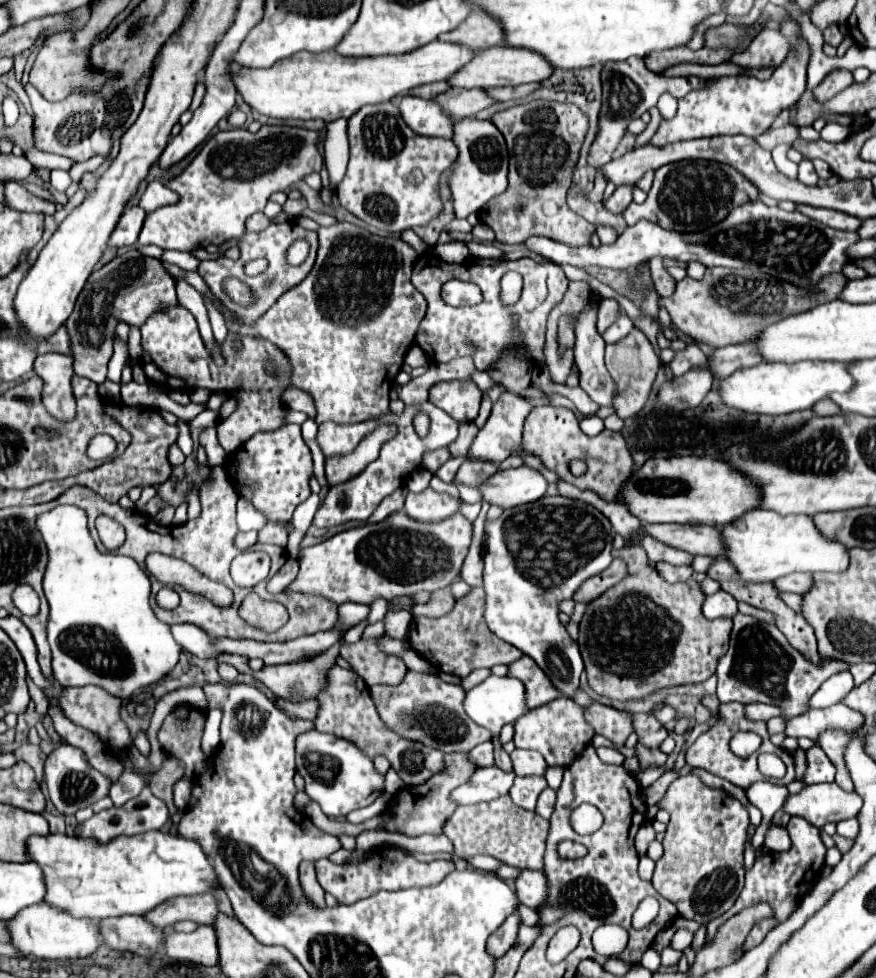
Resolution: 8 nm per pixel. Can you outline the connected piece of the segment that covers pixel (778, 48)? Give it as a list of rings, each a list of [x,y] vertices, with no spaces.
[[[762,30],[750,44],[750,48],[738,56],[732,56],[728,62],[734,62],[742,68],[768,68],[780,66],[786,58],[788,44],[778,30]]]

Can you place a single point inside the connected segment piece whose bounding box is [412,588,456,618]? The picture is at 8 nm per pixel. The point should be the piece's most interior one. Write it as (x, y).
(441, 602)

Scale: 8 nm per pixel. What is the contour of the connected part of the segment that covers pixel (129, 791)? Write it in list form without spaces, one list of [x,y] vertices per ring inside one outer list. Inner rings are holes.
[[[124,770],[120,780],[116,784],[112,784],[112,788],[110,788],[110,798],[112,798],[114,806],[124,806],[130,798],[138,796],[142,786],[146,786],[146,784],[138,774]]]

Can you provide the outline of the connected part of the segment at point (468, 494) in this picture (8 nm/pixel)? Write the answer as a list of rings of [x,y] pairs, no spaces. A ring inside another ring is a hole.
[[[454,480],[454,484],[456,484],[456,488],[460,490],[460,496],[462,496],[462,500],[464,502],[478,502],[480,500],[480,496],[478,496],[478,490],[476,488],[472,488],[472,486],[466,486],[466,484],[458,484],[456,480]]]

